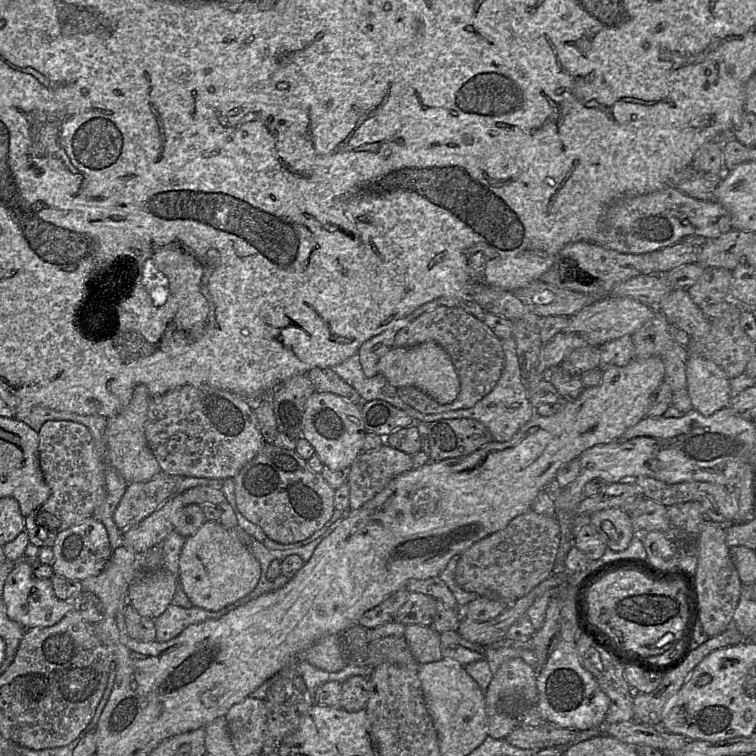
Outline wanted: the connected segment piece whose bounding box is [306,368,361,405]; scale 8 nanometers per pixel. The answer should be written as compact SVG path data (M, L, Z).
M313 368L306 373L308 379L318 393L332 393L345 401L360 405L360 395L331 368Z

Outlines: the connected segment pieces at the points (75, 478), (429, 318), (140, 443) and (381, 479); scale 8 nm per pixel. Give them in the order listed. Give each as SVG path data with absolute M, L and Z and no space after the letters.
M67 420L47 421L38 430L38 434L40 467L50 487L49 498L41 508L60 520L56 529L59 532L92 517L96 508L103 502L105 497L104 463L97 456L89 430L80 423Z
M439 306L425 312L400 329L394 338L392 348L412 347L433 341L451 357L459 378L460 390L454 401L440 404L415 387L401 387L397 395L402 401L423 414L435 414L473 407L496 385L504 367L502 341L480 320L461 308Z
M145 385L135 387L128 405L107 420L105 440L110 464L129 483L147 482L162 472L145 438L145 423L150 395Z
M386 444L371 452L361 452L348 468L348 511L360 508L394 477L411 469L411 456Z

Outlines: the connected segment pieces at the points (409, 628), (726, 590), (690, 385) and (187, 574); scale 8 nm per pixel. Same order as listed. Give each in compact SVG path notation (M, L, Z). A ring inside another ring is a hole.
M410 624L406 625L403 636L415 660L421 665L443 658L440 634L431 626Z
M707 522L697 538L697 568L694 578L698 599L698 620L710 638L721 634L732 624L733 614L743 589L731 559L730 547L726 544L724 526L716 522Z
M688 352L686 361L687 389L694 410L711 416L729 406L730 379L714 362Z
M205 521L195 534L185 540L178 576L193 606L218 611L255 589L261 576L261 567L250 550L219 521Z

